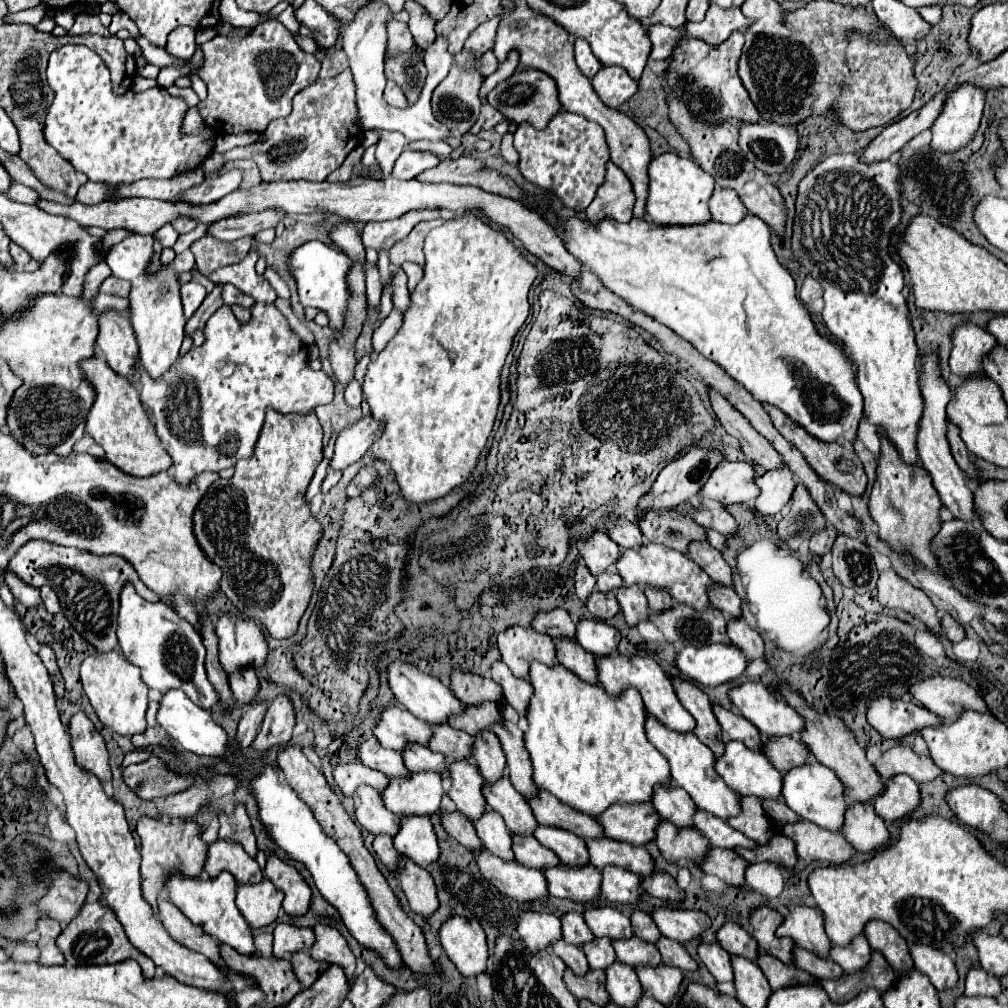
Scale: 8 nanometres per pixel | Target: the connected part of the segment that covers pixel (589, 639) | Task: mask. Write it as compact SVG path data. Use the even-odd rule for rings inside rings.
M589 618L589 620L579 620L577 622L577 632L575 640L591 654L595 656L607 656L617 650L617 644L621 640L619 630L613 626L607 626L601 620Z

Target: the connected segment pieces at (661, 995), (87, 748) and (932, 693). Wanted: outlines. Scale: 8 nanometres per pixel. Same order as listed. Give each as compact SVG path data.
M659 964L657 968L653 968L653 966L635 966L635 972L637 972L639 980L641 980L643 990L649 992L653 998L657 998L657 1000L659 1000L661 1004L665 1004L665 1006L673 1000L673 996L675 996L677 990L679 990L679 984L681 984L681 980L683 980L683 972L681 972L679 968L675 968L675 966L665 966L665 964Z
M77 712L69 724L71 732L71 746L77 764L85 770L95 774L99 780L111 780L109 770L109 754L103 742L103 736L95 730L93 722L87 718L85 712Z
M939 674L911 684L909 694L927 710L947 720L955 720L955 716L963 710L989 712L987 704L973 686L965 684L963 680L943 678Z

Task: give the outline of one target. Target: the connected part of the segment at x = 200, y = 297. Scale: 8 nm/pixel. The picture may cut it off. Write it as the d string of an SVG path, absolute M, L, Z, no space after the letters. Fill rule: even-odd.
M187 282L181 286L181 300L183 300L185 318L191 318L195 314L195 310L201 306L205 296L207 296L207 290L199 282Z

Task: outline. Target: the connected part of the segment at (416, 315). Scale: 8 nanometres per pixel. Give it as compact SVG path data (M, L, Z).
M465 212L433 228L425 240L425 276L411 292L411 304L403 314L403 326L383 352L367 366L363 398L371 414L385 422L383 436L369 454L391 462L403 496L423 504L443 498L461 486L477 466L477 458L493 430L499 406L499 372L511 350L513 338L529 316L529 288L537 268L507 240L501 228L493 228L481 216Z

